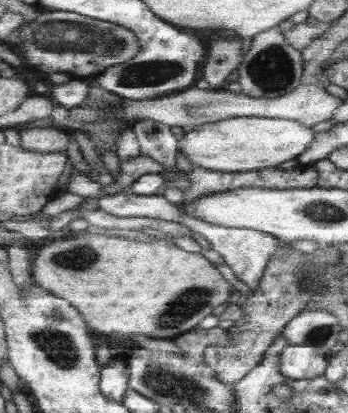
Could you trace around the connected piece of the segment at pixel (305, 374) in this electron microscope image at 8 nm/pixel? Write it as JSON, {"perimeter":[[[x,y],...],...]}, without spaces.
{"perimeter":[[[287,344],[279,356],[279,373],[287,379],[322,377],[332,352],[313,346]]]}

